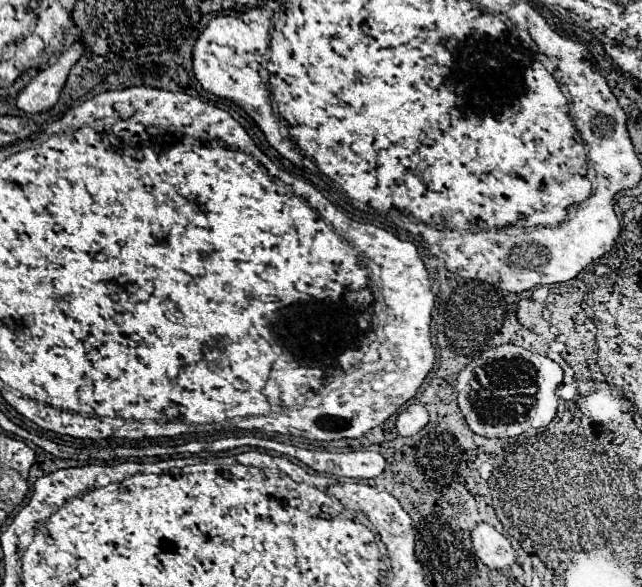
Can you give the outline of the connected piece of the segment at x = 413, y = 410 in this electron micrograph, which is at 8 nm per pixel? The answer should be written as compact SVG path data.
M410 403L398 413L396 429L402 437L416 435L420 429L424 429L428 423L428 411L420 403Z

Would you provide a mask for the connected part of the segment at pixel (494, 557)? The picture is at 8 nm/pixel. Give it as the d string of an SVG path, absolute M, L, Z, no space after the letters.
M478 523L472 531L472 547L476 555L492 569L510 567L516 561L516 553L510 545L510 541L498 533L488 523Z

